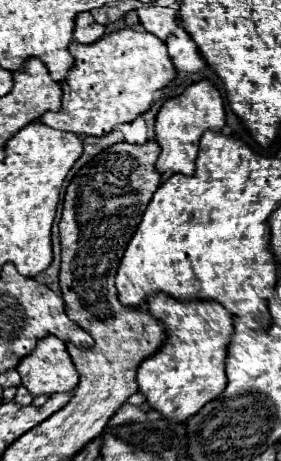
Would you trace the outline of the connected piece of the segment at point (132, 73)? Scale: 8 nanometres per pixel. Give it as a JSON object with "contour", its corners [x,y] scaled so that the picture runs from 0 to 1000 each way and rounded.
{"contour":[[[477,61],[406,65],[327,95],[256,91],[242,108],[263,121],[263,143],[242,152],[242,169],[221,187],[221,234],[206,243],[164,243],[142,256],[164,273],[199,282],[313,295],[384,291],[406,273],[470,265],[491,247],[512,247],[541,226],[541,204],[584,191],[626,161],[591,95]]]}

